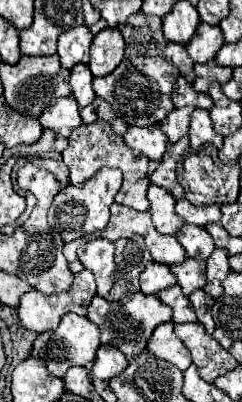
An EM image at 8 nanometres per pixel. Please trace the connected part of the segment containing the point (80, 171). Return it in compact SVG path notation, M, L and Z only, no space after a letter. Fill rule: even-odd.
M94 122L94 124L82 124L68 136L68 148L62 152L64 164L70 170L70 184L80 186L88 178L92 178L100 168L120 168L124 174L124 182L120 192L116 194L116 204L124 204L134 210L148 210L150 202L146 196L146 190L150 186L148 180L148 162L140 154L134 154L128 146L124 146L124 140L118 138L112 128L106 122Z

